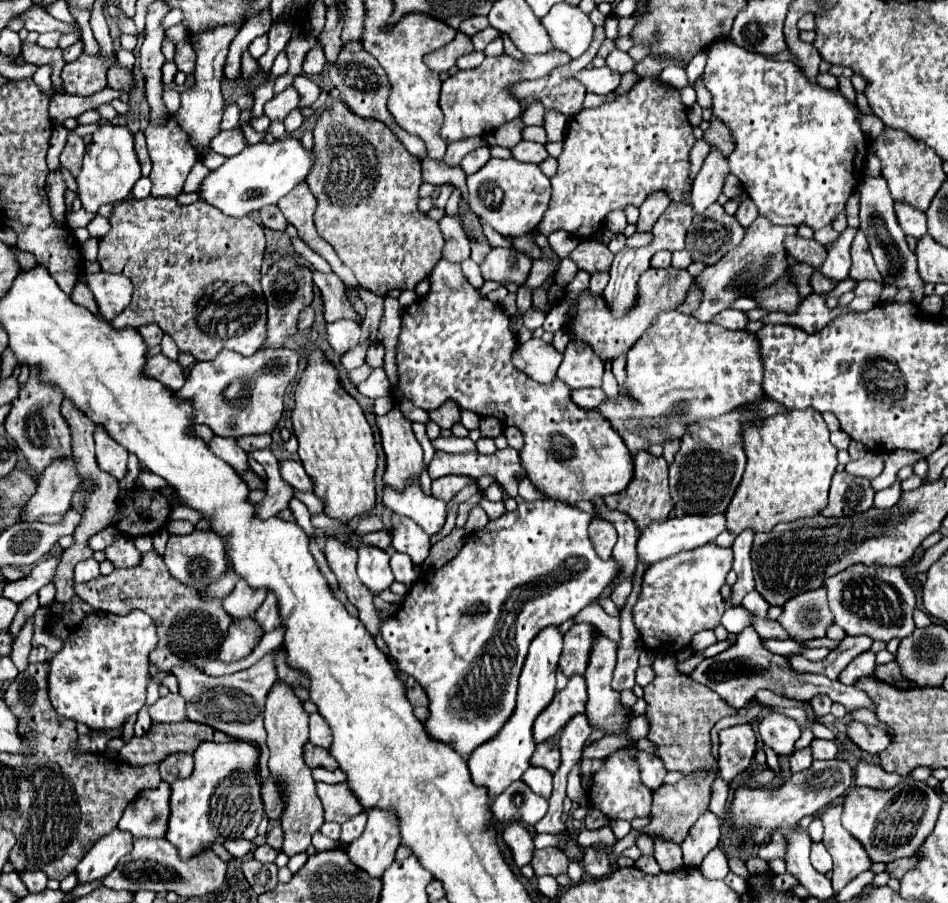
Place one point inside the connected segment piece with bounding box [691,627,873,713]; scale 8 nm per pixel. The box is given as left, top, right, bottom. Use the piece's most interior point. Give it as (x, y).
(746, 668)

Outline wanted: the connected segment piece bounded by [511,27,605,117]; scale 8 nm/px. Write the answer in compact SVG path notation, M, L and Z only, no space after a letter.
M595 27L593 33L595 33L595 35L593 35L593 41L591 41L589 49L587 49L577 61L571 61L569 65L563 65L561 69L555 69L553 73L549 73L549 75L543 77L543 79L519 81L519 83L511 85L511 93L513 93L513 97L519 101L519 105L521 105L523 111L527 111L533 103L543 103L543 107L545 107L547 111L555 109L555 111L559 111L559 113L563 113L563 115L567 115L567 117L573 117L573 115L577 115L577 113L581 111L586 89L577 79L575 79L575 73L581 71L581 69L585 69L585 67L593 61L593 57L597 55L599 45L601 45L603 39L605 39L605 29L603 29L603 27Z

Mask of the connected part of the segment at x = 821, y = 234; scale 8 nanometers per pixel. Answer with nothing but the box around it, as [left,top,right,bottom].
[815,225,839,247]

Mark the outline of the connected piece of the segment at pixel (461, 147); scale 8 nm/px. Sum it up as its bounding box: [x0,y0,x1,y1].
[443,137,487,167]

